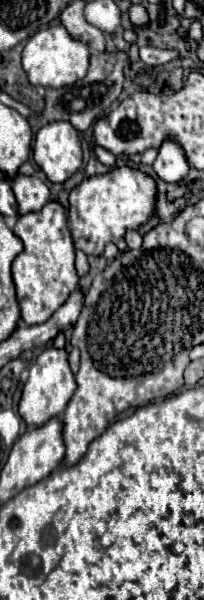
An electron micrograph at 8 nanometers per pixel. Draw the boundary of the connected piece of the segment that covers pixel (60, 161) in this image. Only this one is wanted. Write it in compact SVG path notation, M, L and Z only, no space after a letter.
M66 121L44 125L34 141L34 161L52 183L68 181L82 165L78 131Z

